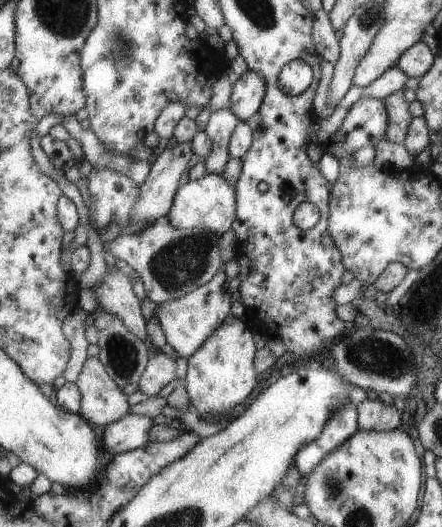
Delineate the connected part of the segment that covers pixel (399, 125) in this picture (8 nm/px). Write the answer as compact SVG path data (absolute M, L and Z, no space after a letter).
M404 90L397 91L383 100L389 109L390 116L387 139L392 143L404 146L410 131L410 125L414 121L414 117L410 113L410 103L406 101L406 93L404 93Z

